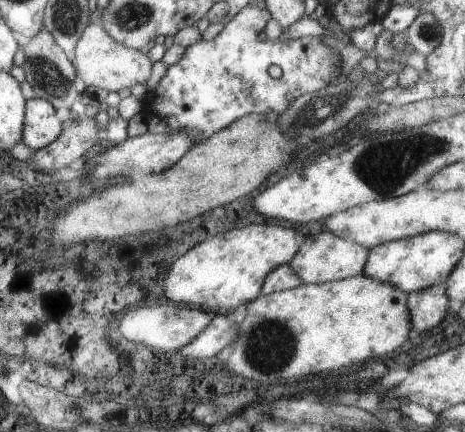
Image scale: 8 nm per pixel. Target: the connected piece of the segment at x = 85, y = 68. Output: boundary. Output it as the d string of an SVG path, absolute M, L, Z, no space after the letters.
M92 23L82 31L70 55L70 61L75 68L76 76L80 77L87 87L97 87L108 93L116 93L125 88L130 89L136 84L146 83L153 65L145 51L123 47L106 35L101 25Z

